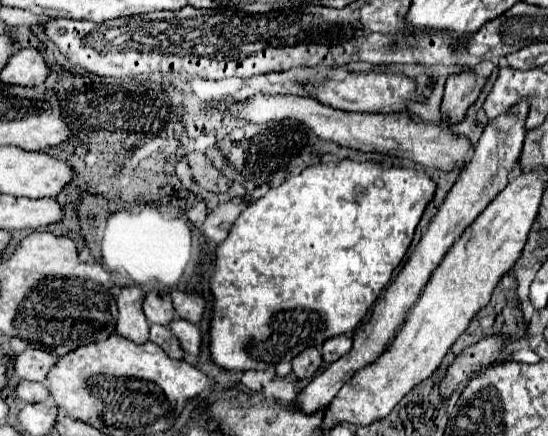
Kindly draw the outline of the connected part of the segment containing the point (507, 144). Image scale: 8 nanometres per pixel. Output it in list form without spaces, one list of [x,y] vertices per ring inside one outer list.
[[[518,103],[514,107],[514,111],[510,111],[506,115],[500,115],[498,119],[492,119],[486,125],[486,129],[482,131],[480,141],[476,143],[472,161],[466,165],[466,169],[460,173],[458,181],[454,183],[454,187],[446,195],[442,207],[438,209],[438,213],[432,219],[426,235],[420,239],[416,251],[412,253],[412,257],[408,259],[404,269],[398,273],[398,277],[386,289],[384,297],[376,303],[370,321],[366,325],[360,325],[360,333],[352,337],[354,339],[352,349],[346,355],[342,355],[338,361],[334,361],[332,365],[322,369],[298,395],[296,401],[306,413],[314,413],[314,409],[320,409],[322,405],[328,405],[334,399],[334,395],[342,389],[342,385],[348,383],[350,377],[358,369],[366,367],[378,355],[382,355],[382,351],[386,351],[388,343],[394,339],[396,331],[402,327],[408,311],[418,301],[424,285],[428,283],[432,271],[440,265],[446,251],[464,233],[464,229],[482,213],[482,209],[486,209],[488,203],[510,183],[510,173],[516,167],[514,163],[518,163],[518,159],[520,159],[522,141],[524,141],[524,133],[526,133],[526,129],[522,127],[522,119],[526,119],[526,103]]]

